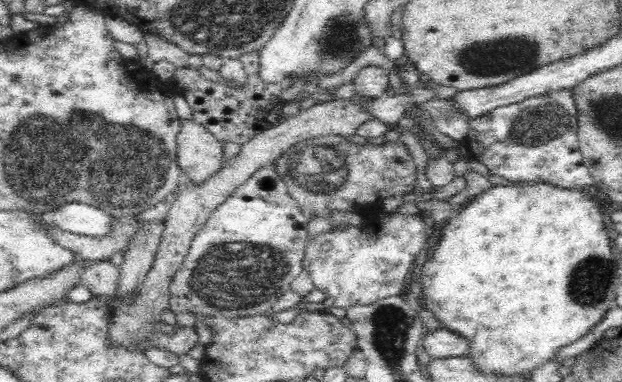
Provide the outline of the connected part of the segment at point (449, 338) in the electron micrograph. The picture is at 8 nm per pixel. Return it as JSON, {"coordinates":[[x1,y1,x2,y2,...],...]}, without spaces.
{"coordinates":[[444,328,423,331,421,347,429,354,431,359,465,357,467,344,459,336]]}

